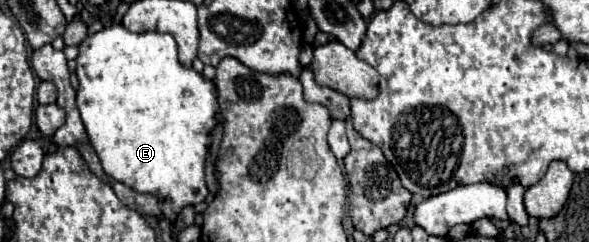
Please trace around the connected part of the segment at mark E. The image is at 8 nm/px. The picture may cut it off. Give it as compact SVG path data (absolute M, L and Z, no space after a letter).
M113 24L97 34L87 36L81 42L81 50L77 56L77 78L79 78L79 90L77 90L77 106L81 112L81 120L85 124L85 130L89 134L89 140L101 160L101 166L105 170L105 174L113 176L115 180L123 182L125 186L129 186L135 192L143 192L143 194L157 194L159 198L163 198L161 208L167 216L167 220L171 224L175 224L177 214L183 210L183 206L187 204L197 204L203 202L205 196L209 194L207 184L205 184L205 156L211 144L211 130L217 124L217 112L219 112L219 102L217 102L217 90L215 84L205 80L199 72L195 72L193 68L185 68L179 60L177 60L177 44L173 40L171 34L161 34L161 32L145 32L145 34L135 34L129 32L123 24Z

